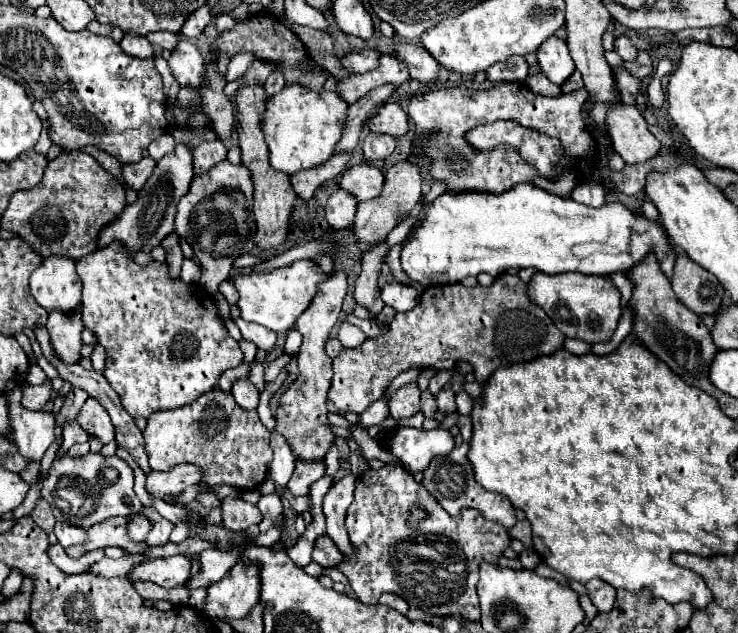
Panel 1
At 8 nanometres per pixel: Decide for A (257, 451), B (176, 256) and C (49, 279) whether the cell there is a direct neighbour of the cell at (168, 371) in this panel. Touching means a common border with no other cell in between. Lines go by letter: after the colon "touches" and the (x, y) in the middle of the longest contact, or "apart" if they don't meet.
A: touches (183, 405)
B: touches (170, 269)
C: touches (81, 285)

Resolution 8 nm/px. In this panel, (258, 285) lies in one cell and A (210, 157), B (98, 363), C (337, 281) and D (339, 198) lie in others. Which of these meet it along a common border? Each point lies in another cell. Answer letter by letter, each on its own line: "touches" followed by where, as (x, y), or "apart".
A: apart
B: apart
C: touches (313, 299)
D: apart

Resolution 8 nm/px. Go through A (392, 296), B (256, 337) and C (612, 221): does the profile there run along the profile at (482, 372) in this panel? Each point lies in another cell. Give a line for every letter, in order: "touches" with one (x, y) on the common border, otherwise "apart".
A: touches (412, 308)
B: apart
C: touches (442, 285)

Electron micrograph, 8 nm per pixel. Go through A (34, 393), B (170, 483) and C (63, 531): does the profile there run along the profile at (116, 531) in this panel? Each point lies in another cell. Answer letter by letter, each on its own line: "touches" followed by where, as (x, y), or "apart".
A: apart
B: apart
C: touches (80, 544)

